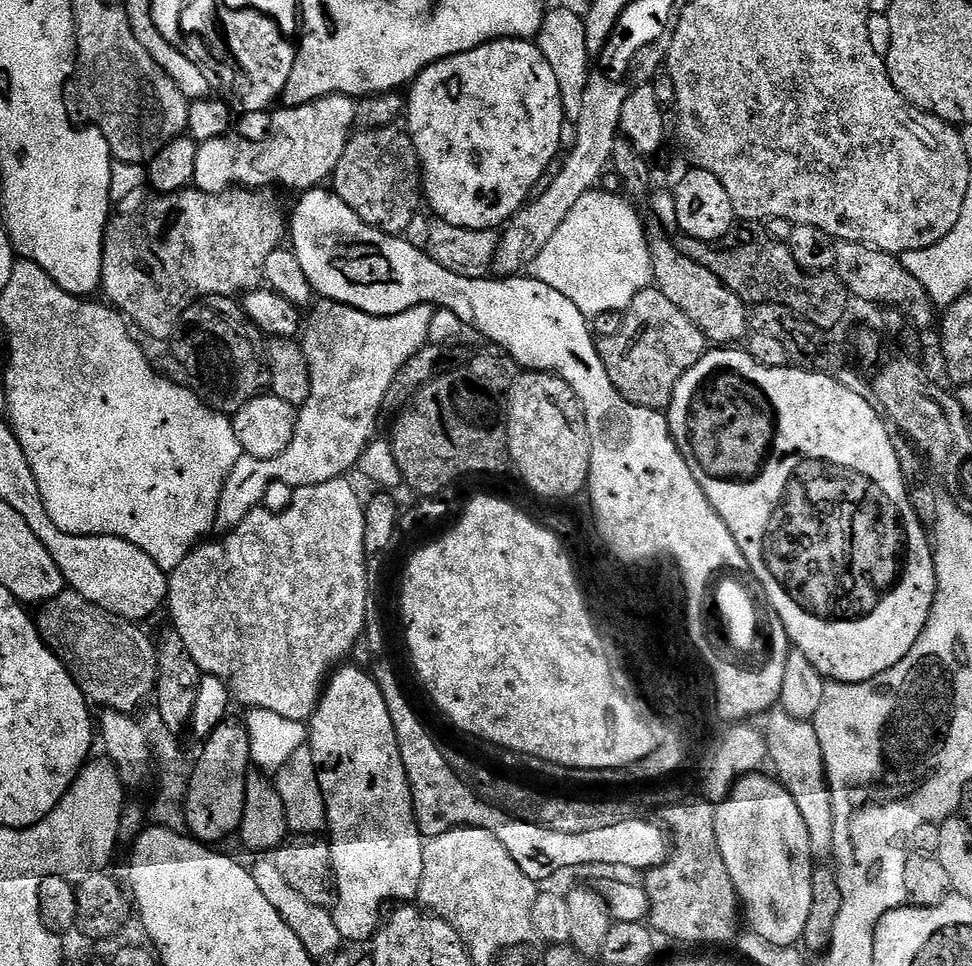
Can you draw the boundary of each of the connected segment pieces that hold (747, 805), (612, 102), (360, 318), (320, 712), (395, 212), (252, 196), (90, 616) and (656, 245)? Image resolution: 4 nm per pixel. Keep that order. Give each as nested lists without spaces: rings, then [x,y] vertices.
[[[771,775],[743,776],[732,788],[732,794],[721,804],[715,805],[714,830],[718,850],[722,850],[722,862],[730,870],[730,882],[734,882],[736,897],[740,899],[743,919],[760,939],[779,948],[790,948],[801,943],[806,930],[806,918],[810,918],[810,902],[814,902],[812,870],[814,861],[810,850],[810,834],[806,822],[802,822],[794,798]]]
[[[596,70],[586,82],[586,95],[582,98],[582,114],[574,121],[576,141],[568,152],[568,157],[559,165],[557,177],[550,190],[541,197],[529,199],[528,203],[508,221],[499,233],[500,245],[496,251],[495,271],[501,277],[515,276],[531,269],[534,258],[542,254],[546,242],[554,238],[554,230],[566,222],[566,214],[587,192],[599,185],[603,174],[609,171],[612,162],[614,142],[621,135],[622,106],[632,93],[633,85],[625,81],[611,81],[604,71]]]
[[[321,299],[319,303],[311,309],[313,312],[309,316],[307,313],[306,323],[302,328],[302,347],[310,370],[310,398],[306,398],[306,402],[299,409],[294,438],[290,446],[286,446],[286,450],[282,450],[282,454],[274,458],[263,460],[241,455],[234,470],[230,470],[230,478],[226,478],[222,494],[218,498],[216,522],[221,529],[236,528],[238,522],[246,518],[246,514],[261,507],[266,486],[270,486],[270,482],[286,482],[286,486],[295,490],[347,477],[348,471],[351,468],[353,471],[359,465],[360,455],[374,439],[372,430],[384,408],[384,396],[390,390],[390,382],[394,382],[398,370],[402,370],[405,362],[429,343],[428,335],[434,311],[431,304],[414,306],[397,316],[371,316],[333,300]]]
[[[340,666],[331,673],[330,679],[327,681],[326,687],[317,703],[315,712],[312,713],[312,719],[307,725],[308,738],[306,744],[312,748],[314,766],[317,767],[317,778],[318,786],[322,790],[322,798],[325,799],[326,806],[326,818],[328,819],[326,836],[332,845],[332,875],[334,877],[334,887],[336,889],[336,903],[331,909],[332,917],[334,918],[334,926],[338,926],[338,934],[340,935],[341,941],[348,942],[348,940],[353,940],[354,943],[360,944],[363,942],[371,941],[372,937],[376,935],[376,929],[380,927],[382,923],[382,915],[380,916],[380,911],[383,910],[384,904],[391,905],[393,902],[412,902],[419,897],[420,894],[420,883],[422,882],[422,858],[424,857],[424,845],[426,843],[425,837],[420,835],[420,828],[416,824],[416,815],[414,814],[414,806],[412,805],[412,791],[408,785],[408,779],[406,778],[406,770],[402,766],[402,754],[398,750],[398,738],[394,734],[394,722],[390,722],[390,710],[386,706],[386,698],[382,694],[382,690],[376,684],[375,675],[363,672],[360,668],[344,668],[348,666]]]
[[[400,126],[357,131],[330,177],[336,196],[342,198],[362,222],[390,236],[407,233],[410,222],[422,208],[420,159],[412,137],[403,127],[396,127]]]
[[[147,187],[134,190],[134,194],[129,194],[127,198],[118,201],[118,207],[104,232],[104,261],[102,262],[102,278],[100,279],[100,288],[105,296],[103,299],[117,312],[127,317],[137,329],[140,327],[146,335],[153,336],[156,340],[171,341],[179,325],[180,315],[196,301],[204,299],[205,296],[235,297],[237,294],[247,294],[261,287],[264,284],[266,258],[270,258],[270,254],[274,254],[274,250],[281,247],[286,240],[285,213],[283,216],[282,213],[276,212],[276,206],[268,195],[269,193],[264,190],[249,190],[241,187],[219,194],[199,190],[185,190],[175,194],[150,194]]]
[[[59,592],[39,609],[36,629],[45,646],[65,664],[93,705],[114,712],[135,713],[136,707],[156,691],[158,678],[157,645],[143,632],[139,623],[110,614],[94,602],[86,602],[76,592]]]
[[[660,228],[648,232],[648,243],[652,250],[652,284],[666,294],[666,298],[670,298],[670,302],[674,302],[674,306],[678,306],[678,310],[682,310],[682,314],[686,314],[686,318],[698,326],[698,330],[702,330],[705,341],[716,346],[739,345],[750,332],[749,305],[718,277],[710,274],[706,266],[698,266],[698,262],[683,256],[676,249],[673,237],[664,236],[665,229]]]

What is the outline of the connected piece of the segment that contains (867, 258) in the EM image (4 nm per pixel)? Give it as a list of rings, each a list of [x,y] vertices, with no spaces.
[[[849,240],[836,245],[836,266],[834,269],[840,281],[848,287],[849,293],[864,301],[865,305],[891,306],[900,308],[902,314],[909,319],[916,328],[927,330],[935,329],[938,324],[938,308],[932,303],[930,294],[910,274],[910,270],[904,268],[903,259],[897,258],[890,252],[879,252],[868,244],[855,244]]]

